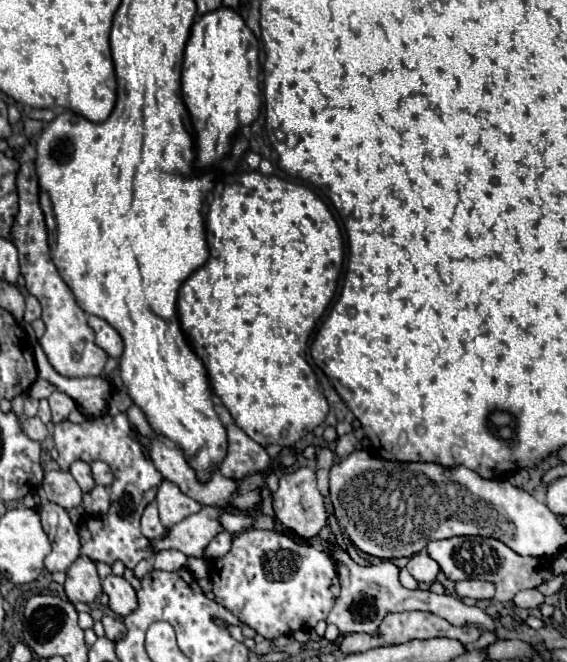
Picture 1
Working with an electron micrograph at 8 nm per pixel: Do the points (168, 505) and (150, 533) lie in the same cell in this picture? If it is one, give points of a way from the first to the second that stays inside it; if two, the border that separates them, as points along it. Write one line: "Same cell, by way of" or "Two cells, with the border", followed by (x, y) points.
Two cells, with the border (154, 502), (155, 505), (157, 505), (158, 507), (159, 517), (162, 521), (162, 524), (164, 524), (164, 526), (167, 526), (169, 529)

